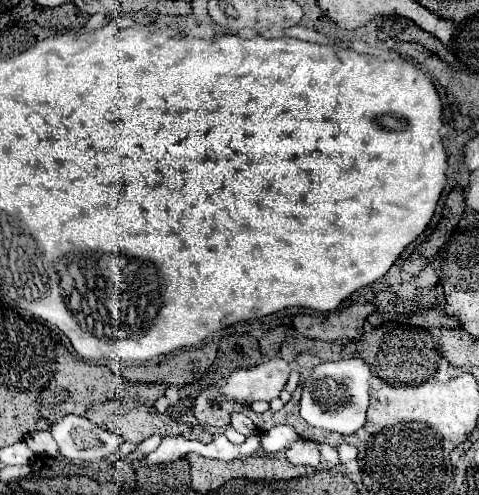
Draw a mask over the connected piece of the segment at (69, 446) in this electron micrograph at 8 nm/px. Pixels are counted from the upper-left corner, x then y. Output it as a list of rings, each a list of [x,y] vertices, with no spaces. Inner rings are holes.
[[[65,414],[51,424],[51,434],[59,444],[59,454],[71,460],[101,460],[119,452],[123,438],[97,426],[85,416]]]

